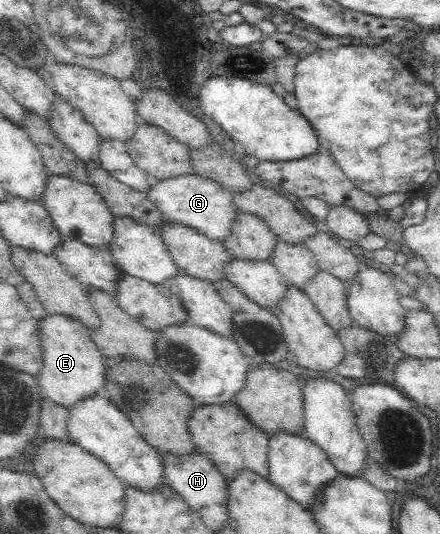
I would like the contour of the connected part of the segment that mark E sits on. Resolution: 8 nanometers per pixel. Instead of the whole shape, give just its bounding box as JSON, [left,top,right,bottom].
[34,314,105,408]

